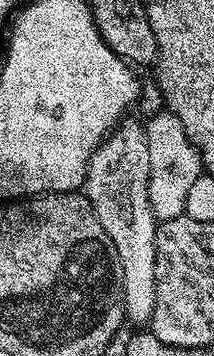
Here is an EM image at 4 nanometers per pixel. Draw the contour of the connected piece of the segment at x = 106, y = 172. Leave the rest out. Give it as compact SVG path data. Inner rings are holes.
M122 120L116 129L102 141L101 145L91 157L89 170L85 176L83 192L88 197L99 223L107 235L111 235L111 243L117 252L121 264L121 282L125 296L125 320L133 327L148 326L153 308L155 307L155 259L157 258L157 227L158 219L153 213L149 198L149 180L151 179L151 154L147 151L147 135L145 126L139 120Z

